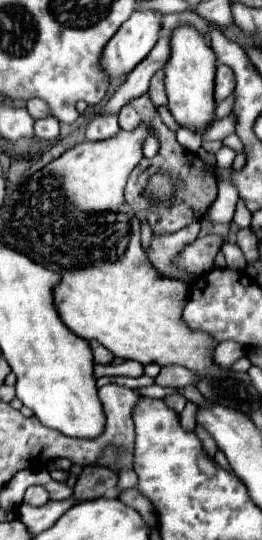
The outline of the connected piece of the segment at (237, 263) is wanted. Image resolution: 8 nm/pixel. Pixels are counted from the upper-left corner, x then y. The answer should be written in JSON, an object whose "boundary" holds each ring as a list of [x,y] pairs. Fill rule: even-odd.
{"boundary":[[[224,242],[224,244],[222,244],[222,252],[226,254],[226,260],[229,260],[229,262],[232,263],[232,265],[229,265],[229,269],[244,270],[244,266],[246,266],[246,258],[244,258],[242,250],[240,250],[236,244]]]}

